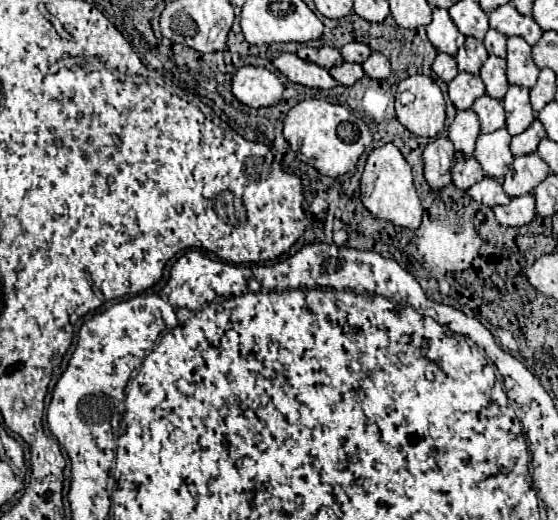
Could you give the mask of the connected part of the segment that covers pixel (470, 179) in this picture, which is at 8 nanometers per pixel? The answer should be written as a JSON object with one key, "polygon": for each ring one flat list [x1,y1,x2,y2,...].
{"polygon":[[470,158,470,160,458,160,452,168,452,182,458,190,468,190,470,186,474,186,476,182,480,182,484,178,482,166,478,164,478,160]]}

